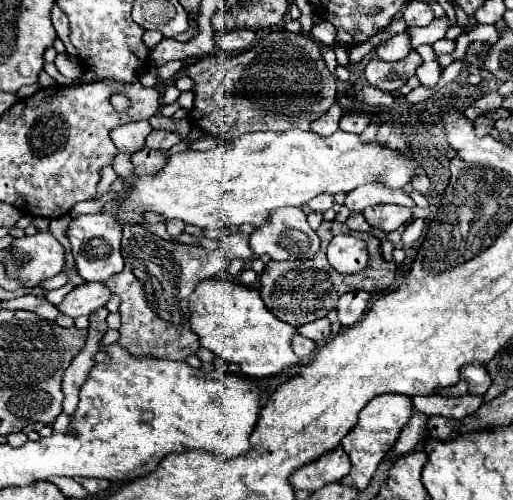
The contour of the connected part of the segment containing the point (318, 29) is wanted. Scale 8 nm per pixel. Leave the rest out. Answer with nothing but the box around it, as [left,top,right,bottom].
[310,21,336,45]

